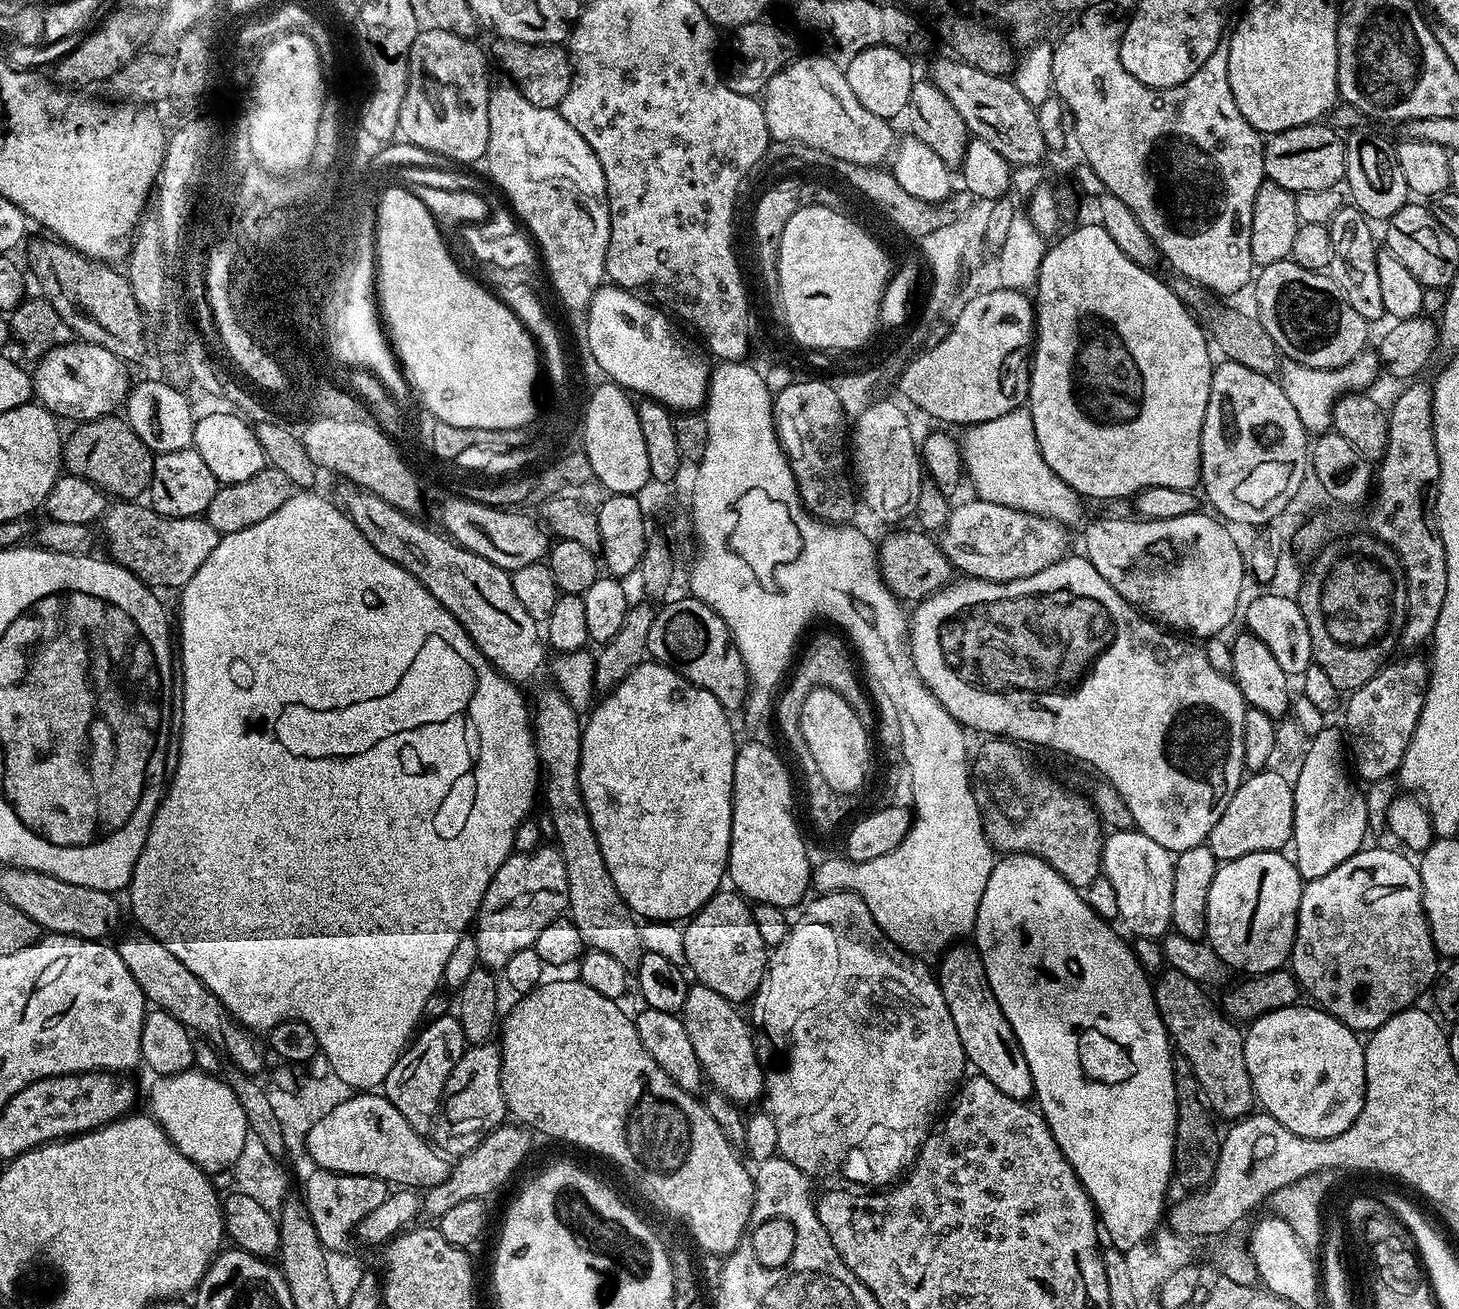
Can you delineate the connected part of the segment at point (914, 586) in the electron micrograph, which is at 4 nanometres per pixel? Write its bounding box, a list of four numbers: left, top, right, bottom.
[878,530,954,602]

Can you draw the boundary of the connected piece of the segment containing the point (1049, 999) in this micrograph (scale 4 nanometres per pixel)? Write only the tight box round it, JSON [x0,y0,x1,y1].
[974,852,1176,1253]

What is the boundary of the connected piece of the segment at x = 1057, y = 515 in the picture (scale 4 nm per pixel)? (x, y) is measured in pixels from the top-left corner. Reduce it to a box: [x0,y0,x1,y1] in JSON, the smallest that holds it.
[961,406,1081,526]

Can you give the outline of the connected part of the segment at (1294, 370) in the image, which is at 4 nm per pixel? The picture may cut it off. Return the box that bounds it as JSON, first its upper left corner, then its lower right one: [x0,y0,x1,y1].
[1278,350,1378,434]

